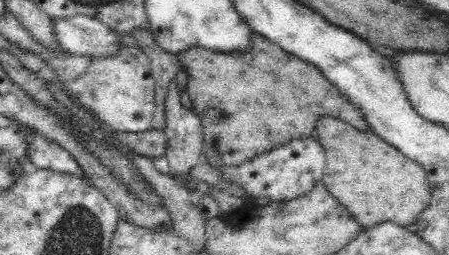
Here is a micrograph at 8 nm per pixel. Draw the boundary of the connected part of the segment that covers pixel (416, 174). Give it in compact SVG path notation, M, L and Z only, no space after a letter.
M321 116L317 124L319 143L326 154L322 182L351 217L365 229L382 222L393 222L411 228L428 208L431 192L422 164L409 160L394 146L379 139L371 128L359 131L350 124Z

